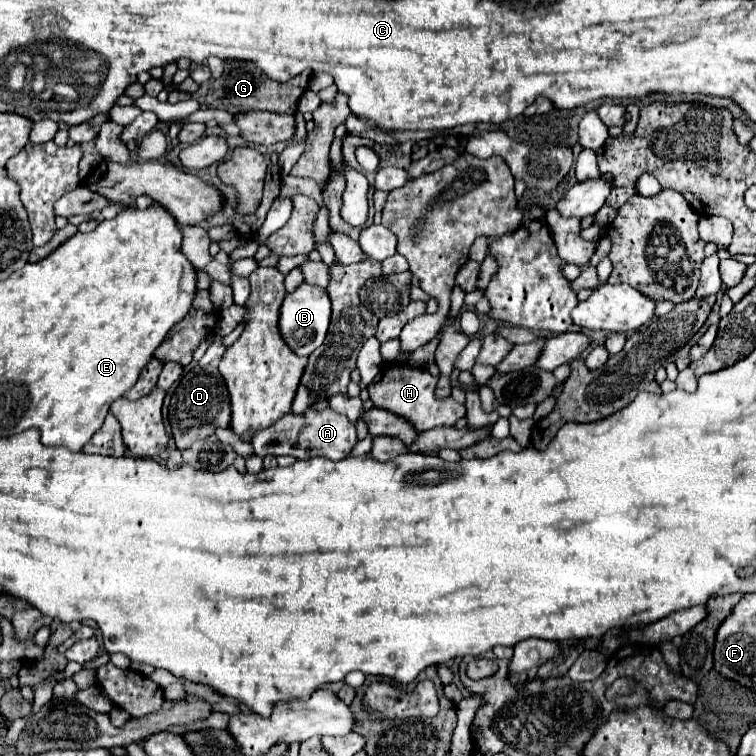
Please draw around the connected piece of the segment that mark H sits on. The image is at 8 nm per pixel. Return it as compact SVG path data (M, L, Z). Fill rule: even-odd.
M398 363L392 367L388 365L382 367L380 373L374 377L374 381L368 385L368 393L376 407L382 407L406 417L418 431L428 431L434 427L454 425L458 419L466 415L464 403L458 403L454 397L446 397L446 399L436 397L436 383L438 383L438 377L430 375L426 369L416 369L408 363Z

